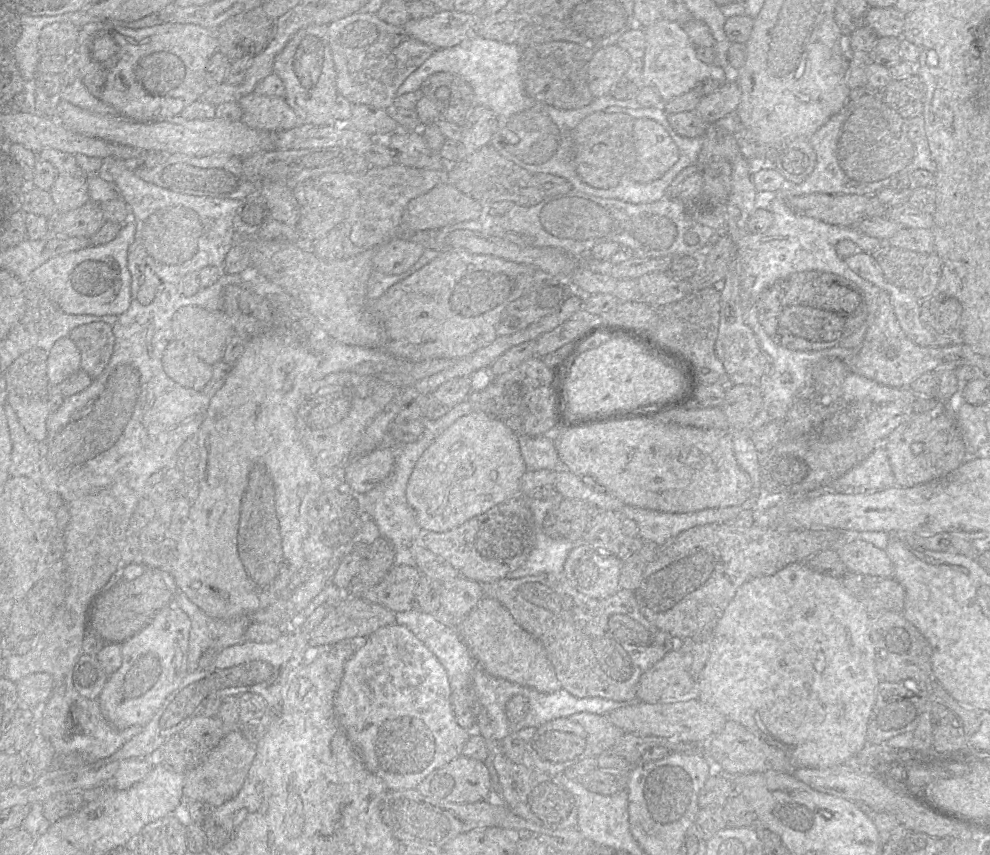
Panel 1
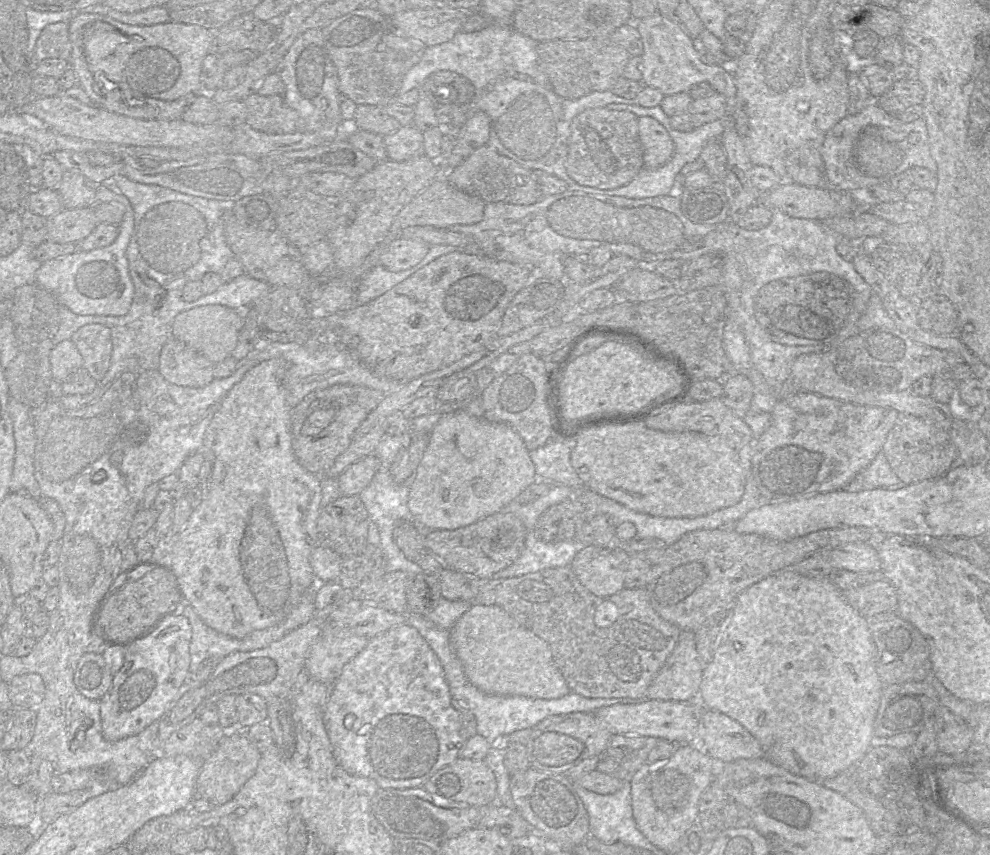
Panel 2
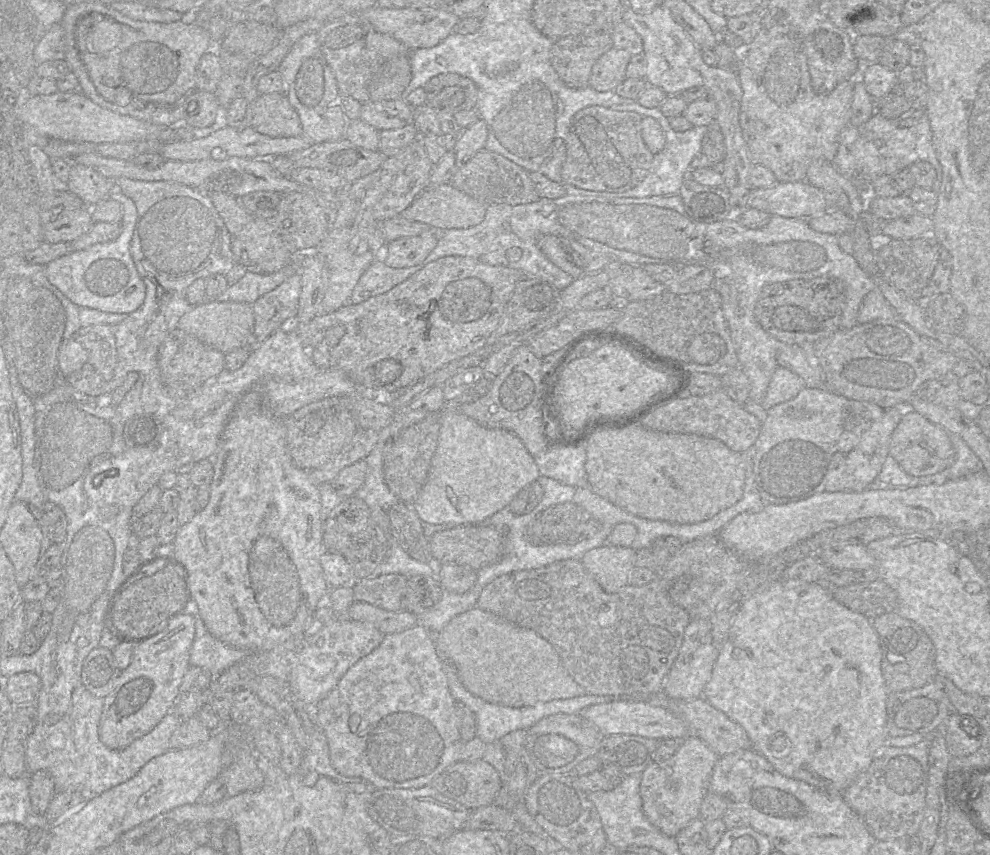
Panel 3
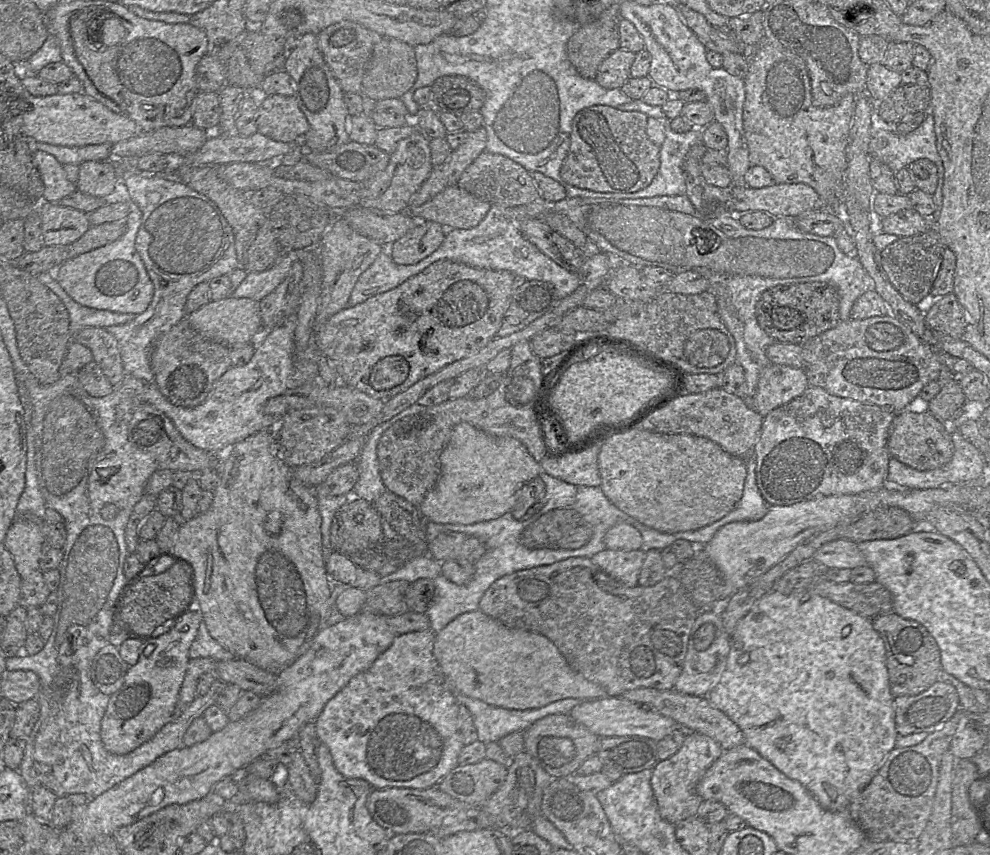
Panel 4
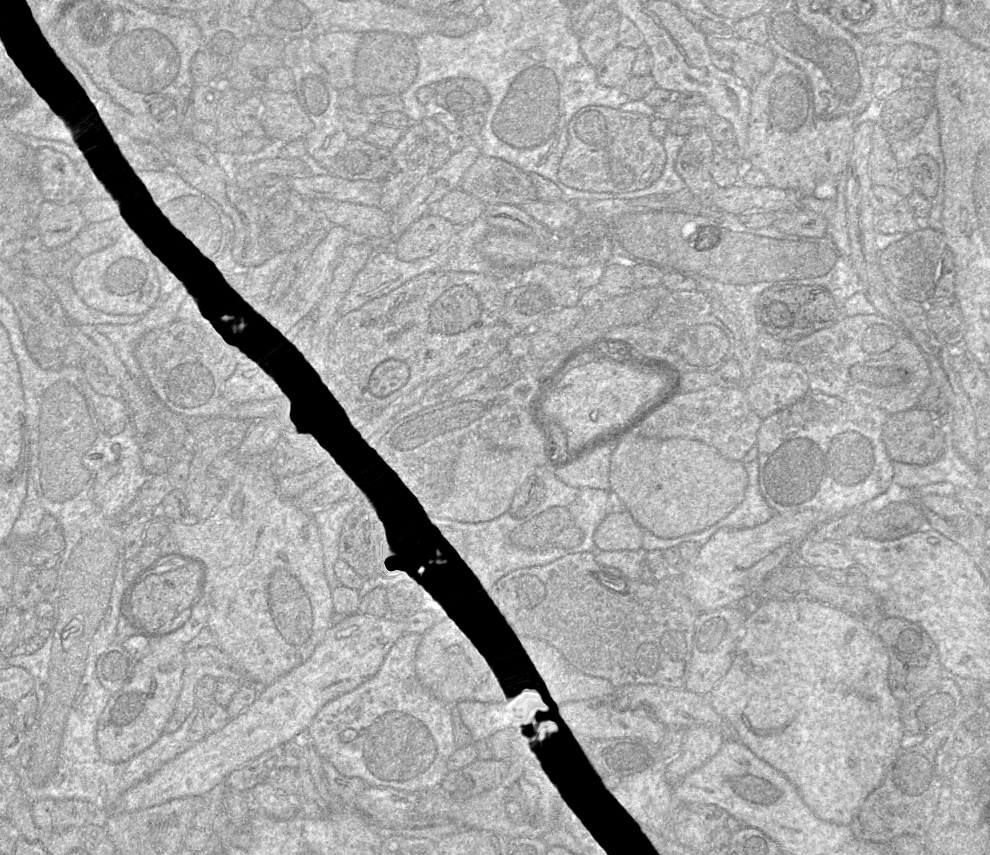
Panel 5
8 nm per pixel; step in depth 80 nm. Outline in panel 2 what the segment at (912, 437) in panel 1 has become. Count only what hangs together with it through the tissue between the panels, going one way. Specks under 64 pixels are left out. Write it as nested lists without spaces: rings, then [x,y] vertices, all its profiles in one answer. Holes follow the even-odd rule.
[[[901,414],[896,425],[889,432],[883,452],[900,481],[906,485],[934,479],[947,473],[958,457],[950,428],[936,426],[921,417]]]

